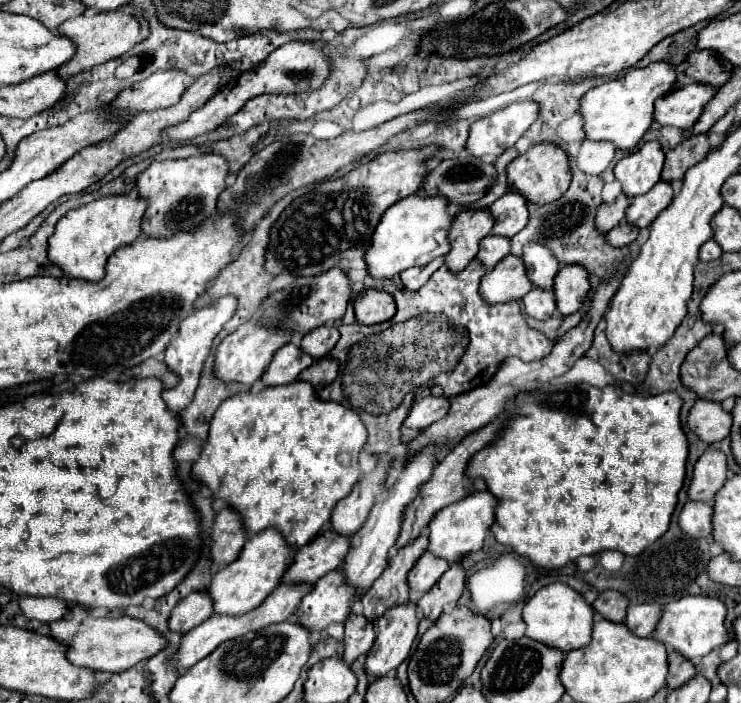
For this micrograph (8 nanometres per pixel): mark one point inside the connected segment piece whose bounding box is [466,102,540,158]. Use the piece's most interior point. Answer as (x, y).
(492, 135)

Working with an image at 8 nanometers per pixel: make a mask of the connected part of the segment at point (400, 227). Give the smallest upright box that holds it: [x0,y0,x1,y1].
[366,194,454,278]

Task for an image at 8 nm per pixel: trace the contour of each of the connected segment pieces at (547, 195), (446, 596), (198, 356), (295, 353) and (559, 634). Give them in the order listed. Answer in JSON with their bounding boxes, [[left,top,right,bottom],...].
[[508,142,572,204],[418,562,466,620],[162,294,236,412],[262,342,314,386],[524,582,596,652]]

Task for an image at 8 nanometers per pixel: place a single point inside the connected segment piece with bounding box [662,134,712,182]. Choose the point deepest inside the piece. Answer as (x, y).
(678, 160)

